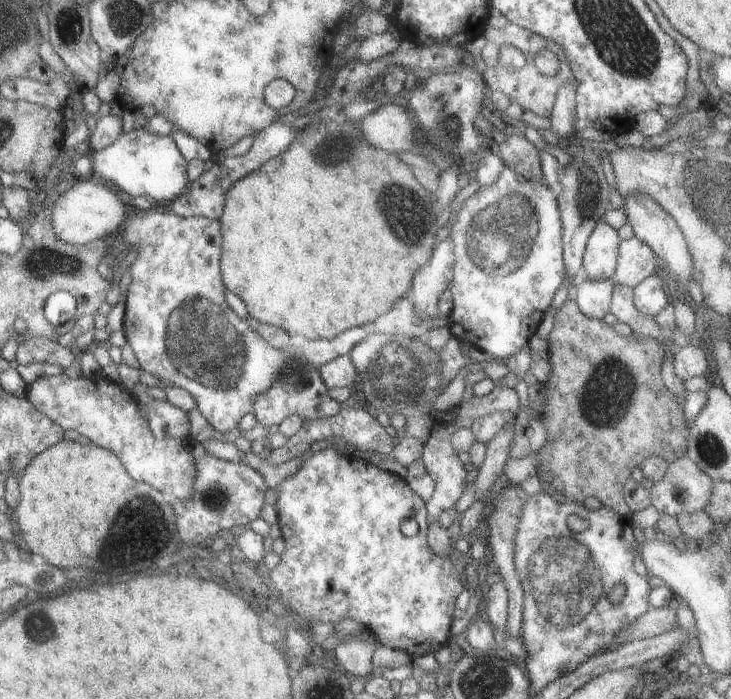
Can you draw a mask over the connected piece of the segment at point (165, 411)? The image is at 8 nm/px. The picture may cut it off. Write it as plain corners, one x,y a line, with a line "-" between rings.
135,384
131,390
133,397
138,397
140,402
148,408
149,432
155,437
189,439
189,422
184,410
168,403
166,399
154,400
147,392

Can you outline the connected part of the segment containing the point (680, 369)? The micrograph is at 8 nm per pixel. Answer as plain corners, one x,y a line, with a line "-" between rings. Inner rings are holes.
695,345
677,347
671,358
673,372
682,381
694,377
701,378
701,374
705,374
709,370
709,357
704,350

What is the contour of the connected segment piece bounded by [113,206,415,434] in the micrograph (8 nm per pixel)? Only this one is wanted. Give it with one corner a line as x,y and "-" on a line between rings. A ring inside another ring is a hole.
163,206
147,209
145,212
129,214
121,228
113,236
113,243
124,249
127,242
139,245
137,256
129,265
129,285
125,290
125,302
121,330
139,364
138,369
147,371
158,381
188,392
197,410
207,424
221,434
237,427
239,419
250,412
257,395
261,395
277,380
282,369
292,361
318,369
322,364
349,350
362,338
371,333
383,333
397,337
411,336
415,332
413,308
409,302
397,300
393,308
375,320
351,327
330,339
302,340
296,348
285,346
274,349
255,334
245,321
241,320
225,302
226,288
221,280
219,268
221,252
221,231
218,220
207,217
180,217

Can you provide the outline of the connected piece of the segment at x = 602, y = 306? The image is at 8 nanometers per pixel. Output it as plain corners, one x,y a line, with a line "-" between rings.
611,278
598,281
580,280
570,299
578,306
581,314
599,320
609,310
612,286

